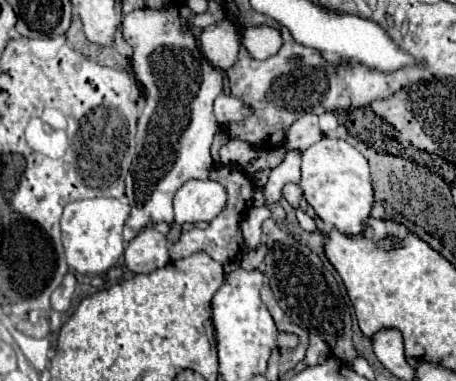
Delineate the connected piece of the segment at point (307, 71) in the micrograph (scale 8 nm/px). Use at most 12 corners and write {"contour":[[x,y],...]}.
{"contour":[[280,28],[282,48],[240,46],[226,72],[252,108],[230,136],[282,144],[316,104],[346,114],[420,80],[360,64],[334,68]]}

